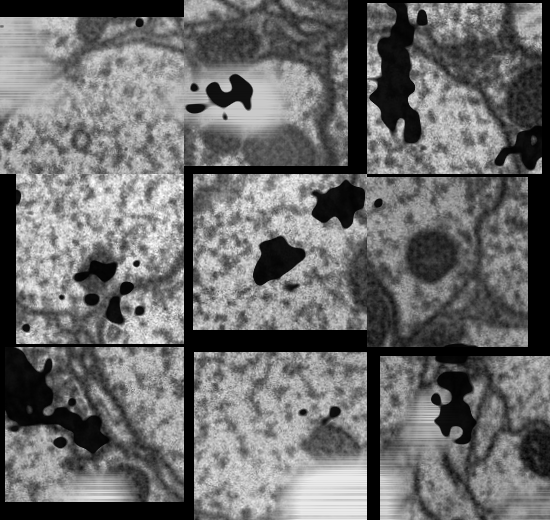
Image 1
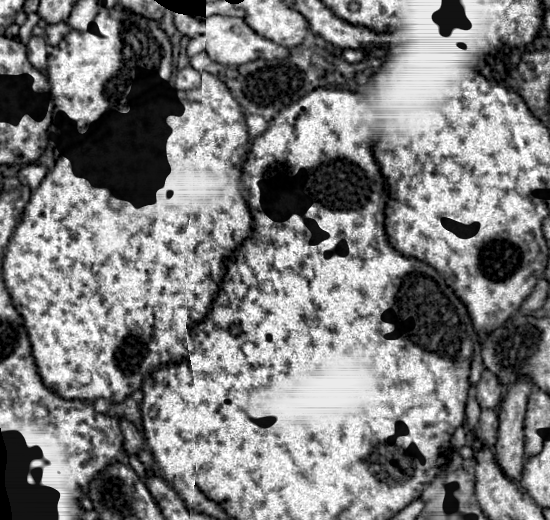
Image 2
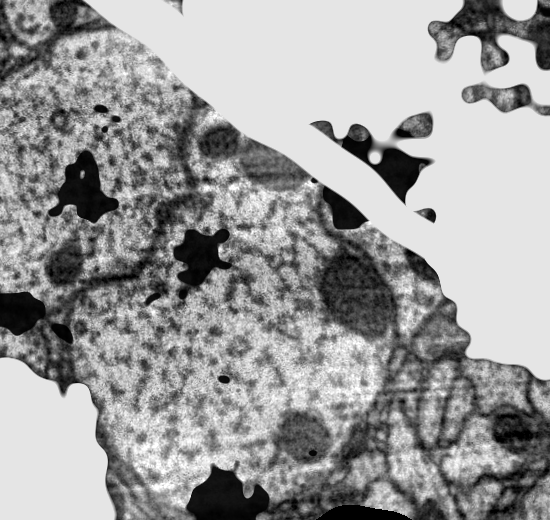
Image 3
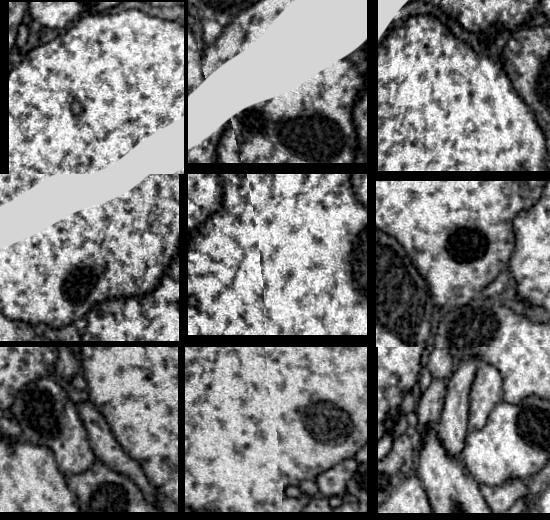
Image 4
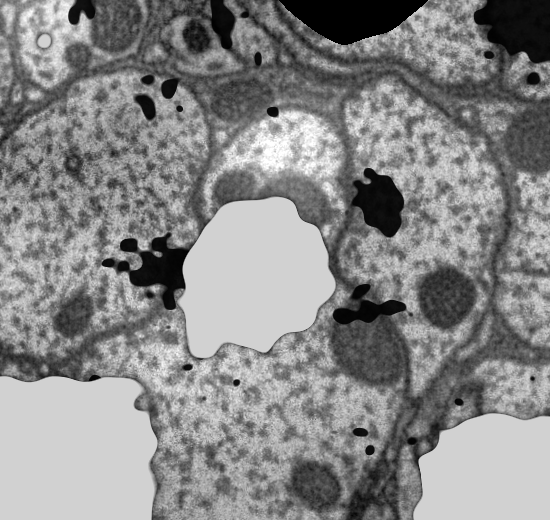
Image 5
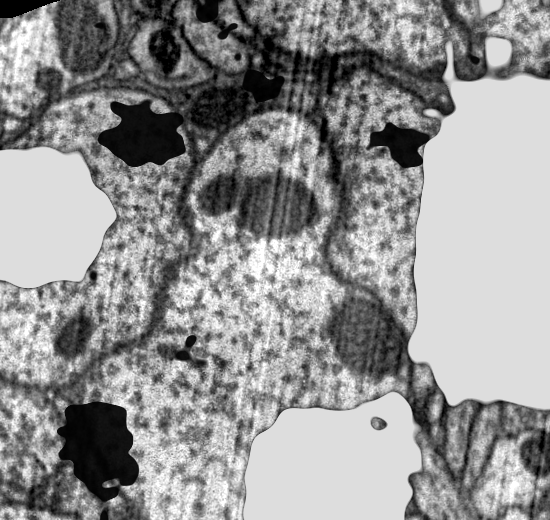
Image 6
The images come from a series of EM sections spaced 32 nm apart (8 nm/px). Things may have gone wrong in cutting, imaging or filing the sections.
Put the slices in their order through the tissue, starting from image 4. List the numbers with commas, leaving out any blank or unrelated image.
4, 2, 1, 3, 5, 6

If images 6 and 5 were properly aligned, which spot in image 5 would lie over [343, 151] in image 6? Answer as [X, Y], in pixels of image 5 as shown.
[362, 156]

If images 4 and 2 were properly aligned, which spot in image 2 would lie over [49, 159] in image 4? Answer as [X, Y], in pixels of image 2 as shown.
[96, 258]

